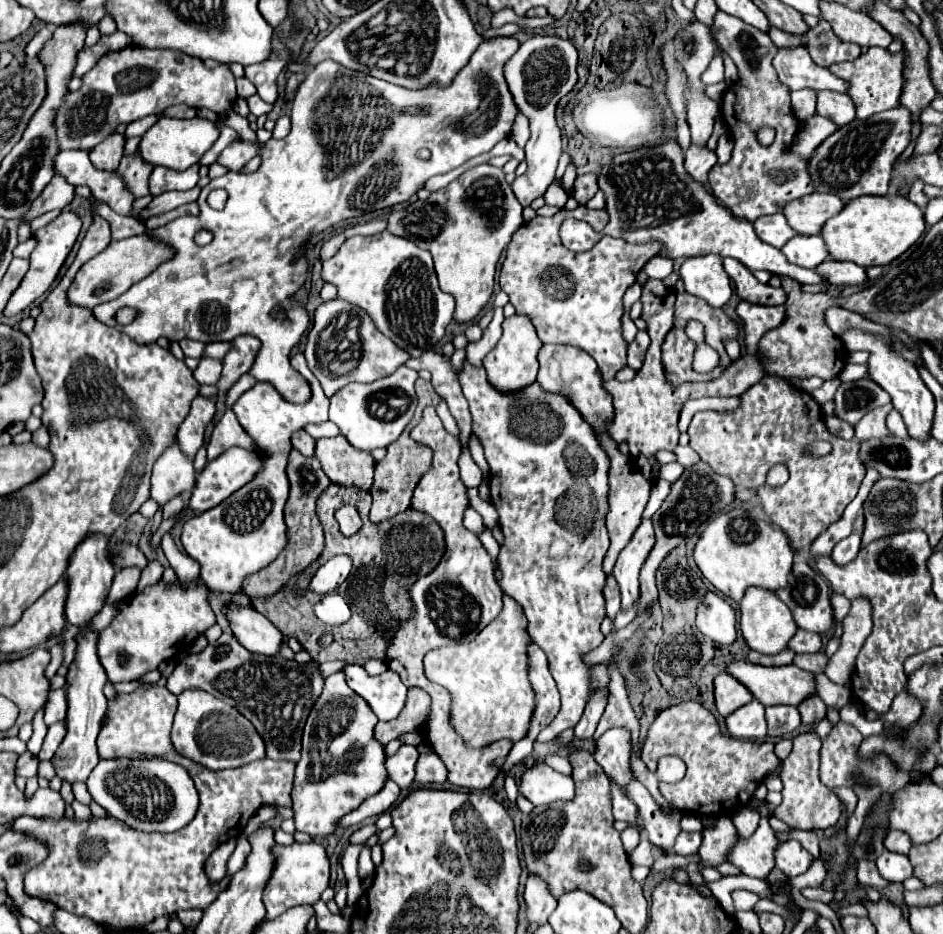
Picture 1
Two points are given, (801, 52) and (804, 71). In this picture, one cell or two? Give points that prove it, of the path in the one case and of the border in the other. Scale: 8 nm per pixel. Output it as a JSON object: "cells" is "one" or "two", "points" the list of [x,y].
{"cells":"one","points":[[796,63]]}

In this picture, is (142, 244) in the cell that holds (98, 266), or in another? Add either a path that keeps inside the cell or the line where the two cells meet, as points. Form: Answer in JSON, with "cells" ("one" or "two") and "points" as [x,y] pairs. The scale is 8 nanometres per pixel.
{"cells":"one","points":[[120,251]]}

